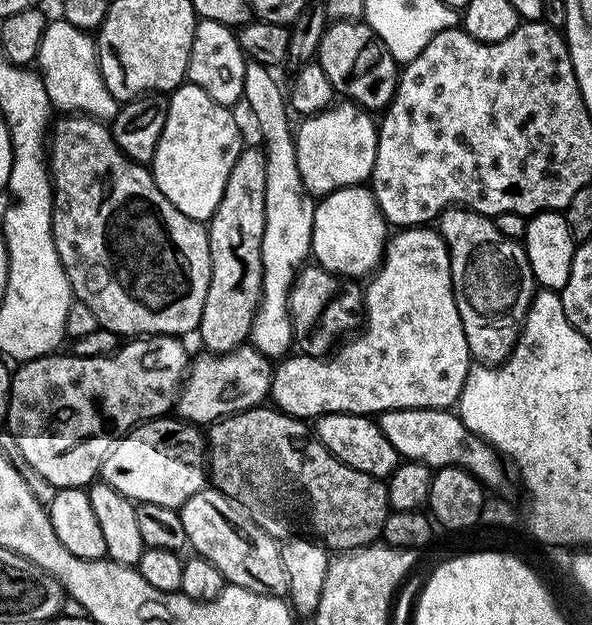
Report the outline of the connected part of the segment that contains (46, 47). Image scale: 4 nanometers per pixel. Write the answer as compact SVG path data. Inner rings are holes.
M56 17L45 26L35 62L40 63L38 74L57 112L91 115L101 121L114 118L118 100L106 89L106 81L102 81L100 62L96 60L96 41L89 32L79 31L63 17Z

